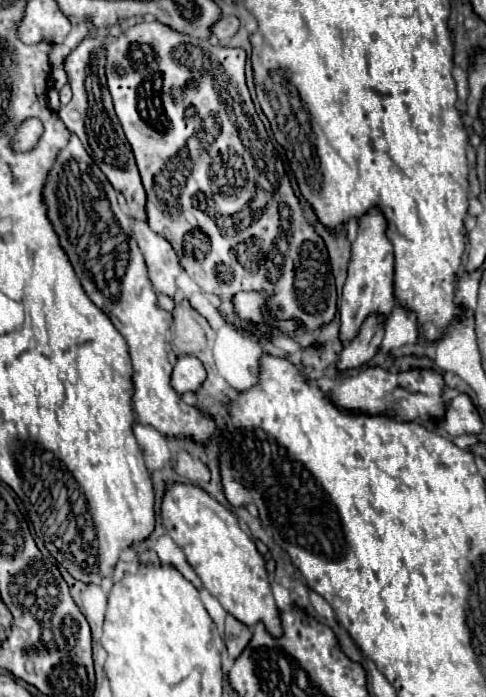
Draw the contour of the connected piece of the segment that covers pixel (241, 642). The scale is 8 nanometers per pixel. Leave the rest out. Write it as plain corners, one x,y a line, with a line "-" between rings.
227,614
223,640
225,640
225,648
227,648
227,660
235,660
243,652
247,642
251,640
251,628
245,626
243,622
239,622
237,618
233,618
231,614

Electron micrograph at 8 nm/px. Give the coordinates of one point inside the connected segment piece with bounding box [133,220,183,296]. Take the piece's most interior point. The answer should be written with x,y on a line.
162,262

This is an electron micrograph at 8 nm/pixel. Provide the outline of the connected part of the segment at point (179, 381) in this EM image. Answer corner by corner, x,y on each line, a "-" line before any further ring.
181,356
173,366
171,386
177,394
195,392
203,384
203,380
205,380
205,368
193,356

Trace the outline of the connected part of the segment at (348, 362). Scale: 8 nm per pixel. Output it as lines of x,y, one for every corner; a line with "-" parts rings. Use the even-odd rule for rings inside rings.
369,314
361,324
359,334
349,344
345,344
337,368
347,370
347,368
357,368
369,362
377,354
383,334
385,334
385,316

